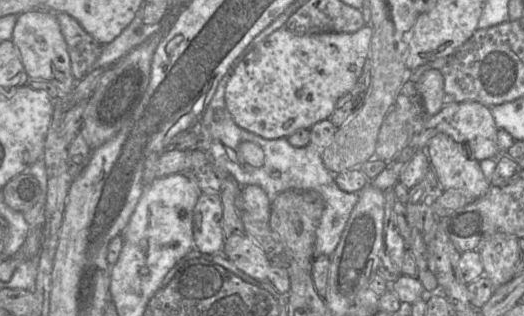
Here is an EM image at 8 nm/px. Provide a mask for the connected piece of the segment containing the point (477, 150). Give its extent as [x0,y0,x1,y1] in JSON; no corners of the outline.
[370,102,501,191]

